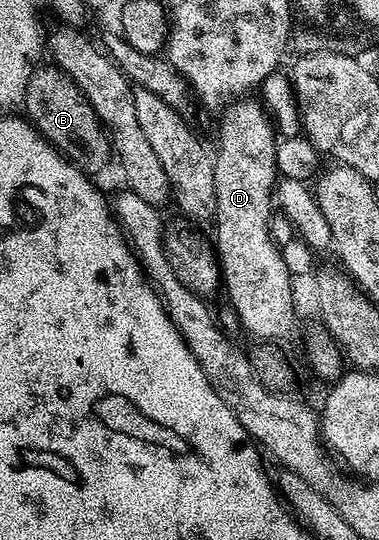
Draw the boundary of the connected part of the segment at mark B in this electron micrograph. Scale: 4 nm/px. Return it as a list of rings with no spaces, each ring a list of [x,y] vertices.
[[[36,65],[29,76],[21,103],[22,113],[48,144],[84,174],[96,176],[113,162],[113,146],[105,127],[96,116],[95,109],[87,102],[87,97],[79,90],[79,85],[58,66],[43,65]]]

